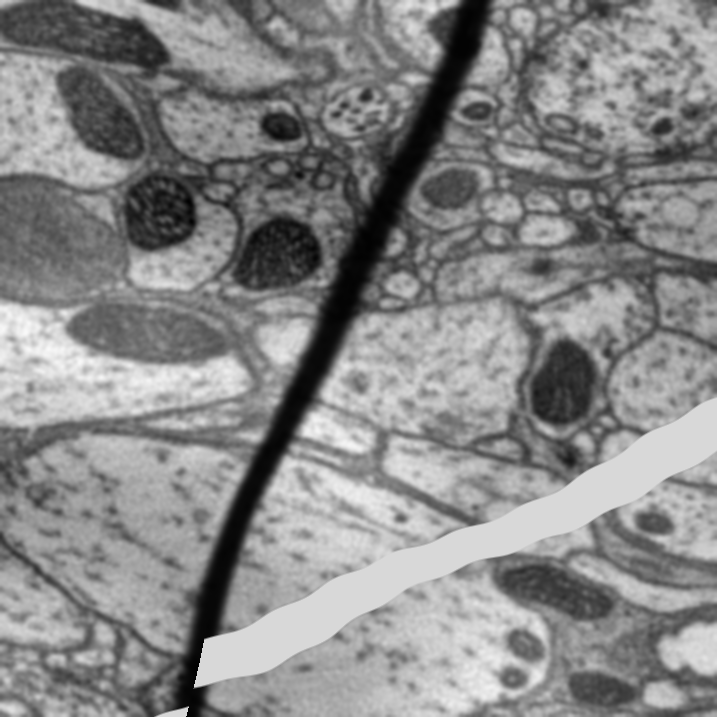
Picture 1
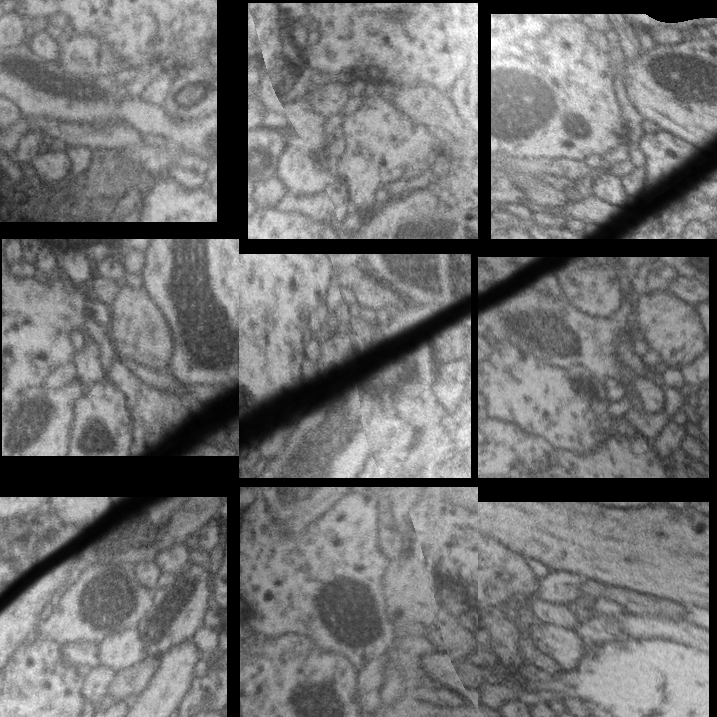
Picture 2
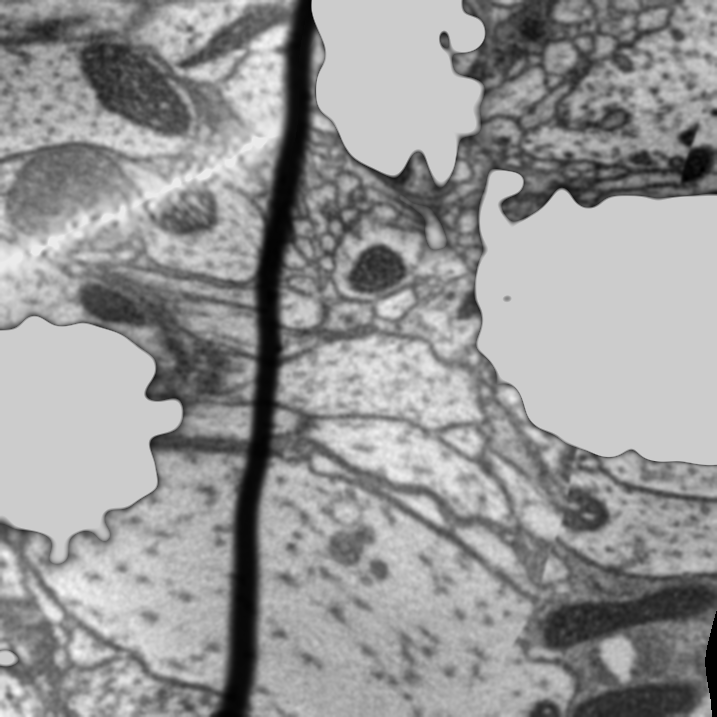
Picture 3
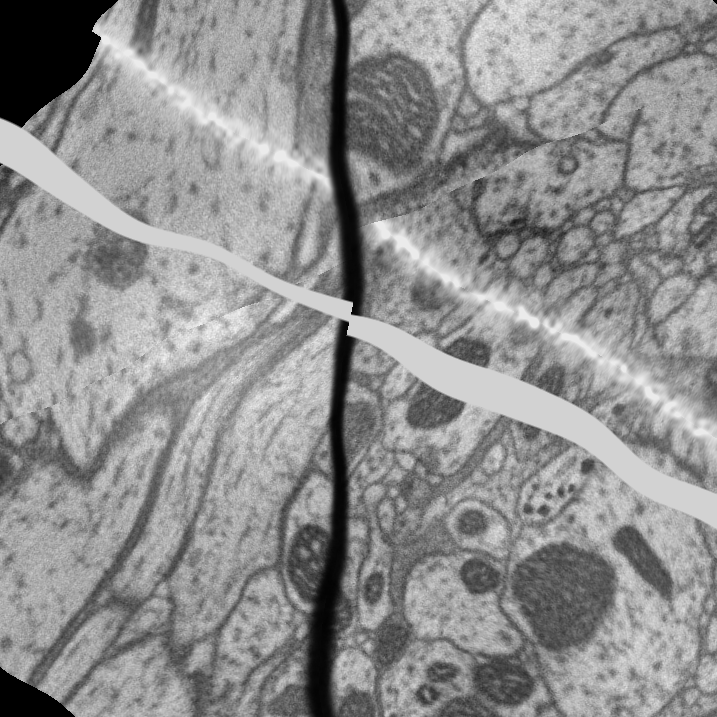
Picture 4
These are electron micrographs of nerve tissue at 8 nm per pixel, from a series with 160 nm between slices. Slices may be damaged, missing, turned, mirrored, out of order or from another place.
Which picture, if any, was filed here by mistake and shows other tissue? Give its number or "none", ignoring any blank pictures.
2

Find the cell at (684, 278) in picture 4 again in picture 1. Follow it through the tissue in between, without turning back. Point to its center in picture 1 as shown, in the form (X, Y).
(473, 108)

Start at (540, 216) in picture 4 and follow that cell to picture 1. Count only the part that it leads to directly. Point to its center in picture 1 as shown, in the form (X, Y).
(574, 337)

